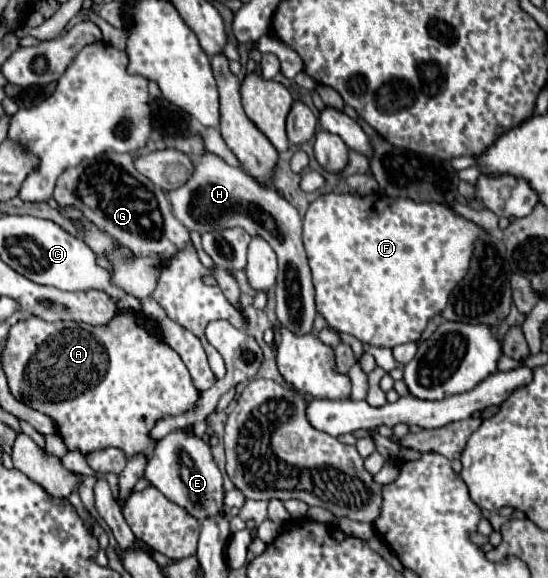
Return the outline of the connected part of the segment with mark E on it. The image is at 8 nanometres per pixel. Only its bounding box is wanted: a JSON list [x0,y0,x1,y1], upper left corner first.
[146,429,224,519]

